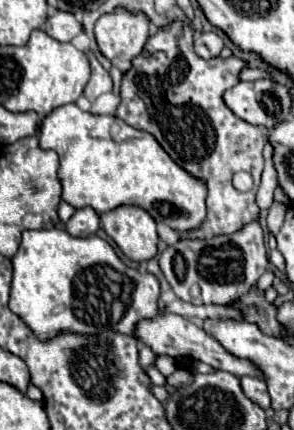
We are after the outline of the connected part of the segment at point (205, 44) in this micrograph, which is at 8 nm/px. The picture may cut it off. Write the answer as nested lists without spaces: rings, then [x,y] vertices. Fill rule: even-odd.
[[[201,32],[197,38],[195,38],[195,52],[201,56],[201,58],[213,58],[213,56],[219,56],[219,52],[223,50],[223,40],[215,34],[215,32]]]

